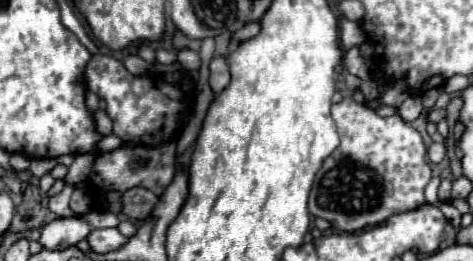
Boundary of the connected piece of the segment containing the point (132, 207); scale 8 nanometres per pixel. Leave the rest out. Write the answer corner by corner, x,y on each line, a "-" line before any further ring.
132,188
132,190
126,190
120,198
122,202
122,214
126,214
128,218
132,220
144,220
152,206
156,204
158,196
146,188

